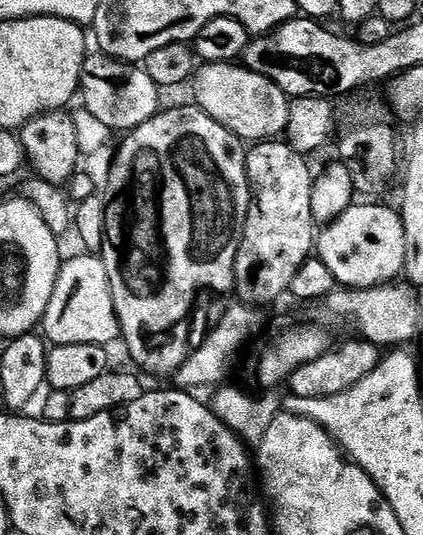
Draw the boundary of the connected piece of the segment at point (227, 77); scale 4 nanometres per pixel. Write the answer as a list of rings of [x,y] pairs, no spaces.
[[[206,63],[197,70],[193,85],[198,92],[198,108],[235,133],[243,143],[261,143],[285,134],[290,119],[291,98],[280,87],[276,87],[272,79],[264,79],[264,75],[256,75],[238,63]]]

